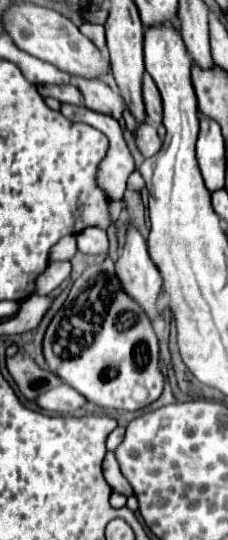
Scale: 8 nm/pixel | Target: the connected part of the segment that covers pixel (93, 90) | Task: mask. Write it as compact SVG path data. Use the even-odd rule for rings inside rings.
M76 79L78 89L84 95L84 105L96 113L110 115L114 119L122 119L124 99L112 91L102 79Z

